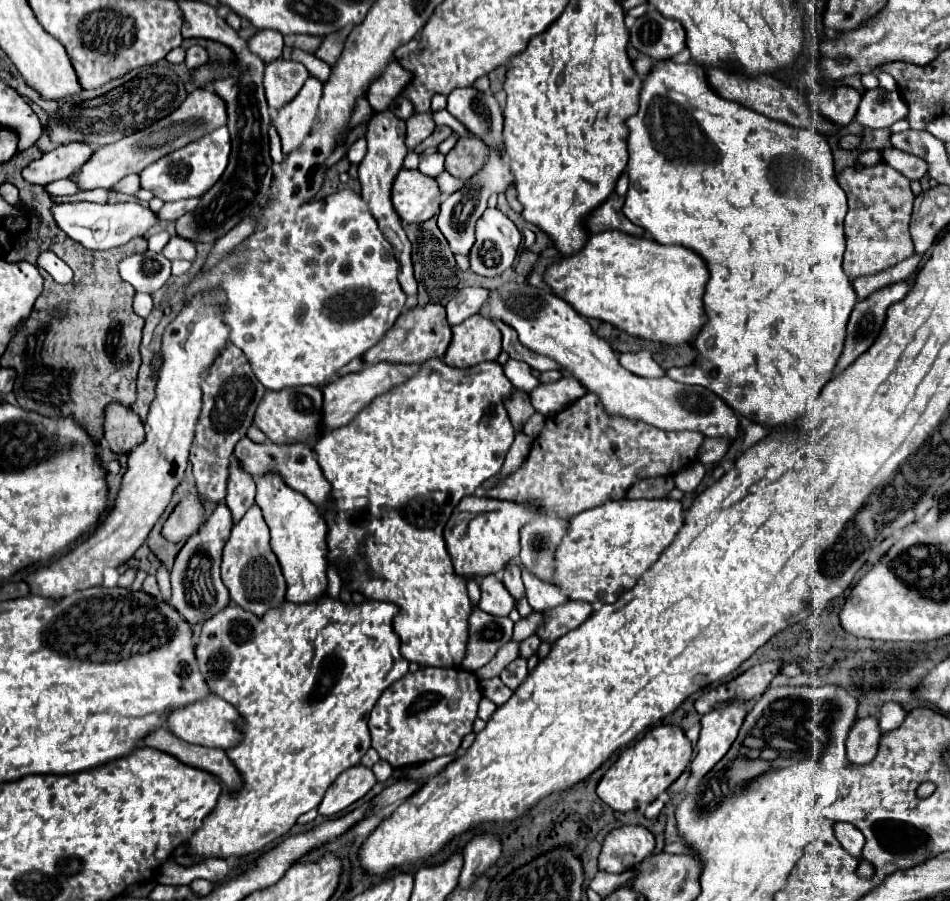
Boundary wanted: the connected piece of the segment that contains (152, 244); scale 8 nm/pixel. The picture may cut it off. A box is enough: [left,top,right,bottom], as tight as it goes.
[148,231,170,253]

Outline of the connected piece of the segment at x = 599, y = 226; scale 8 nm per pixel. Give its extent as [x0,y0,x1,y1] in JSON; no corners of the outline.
[588,193,644,235]

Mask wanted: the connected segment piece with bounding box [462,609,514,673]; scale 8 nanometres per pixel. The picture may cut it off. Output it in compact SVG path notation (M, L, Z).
M474 609L470 617L468 653L462 667L474 673L482 665L486 665L496 655L496 651L512 639L512 629L514 621L510 617L496 617L484 613L482 609Z

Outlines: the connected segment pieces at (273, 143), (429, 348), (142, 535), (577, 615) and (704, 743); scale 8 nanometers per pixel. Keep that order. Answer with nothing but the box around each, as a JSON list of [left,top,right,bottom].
[[268,125,282,163],[364,303,452,363],[26,287,230,597],[538,601,592,641],[690,701,746,779]]

